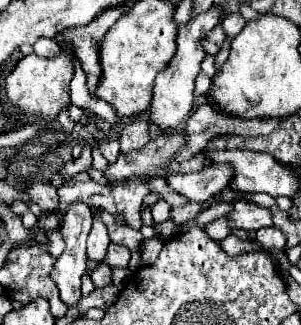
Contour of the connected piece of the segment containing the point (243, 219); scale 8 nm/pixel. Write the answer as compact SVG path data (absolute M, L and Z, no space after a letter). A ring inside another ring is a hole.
M235 201L233 211L227 215L231 221L231 227L241 227L249 231L257 231L261 227L273 227L273 213L267 207L247 203L247 201Z

